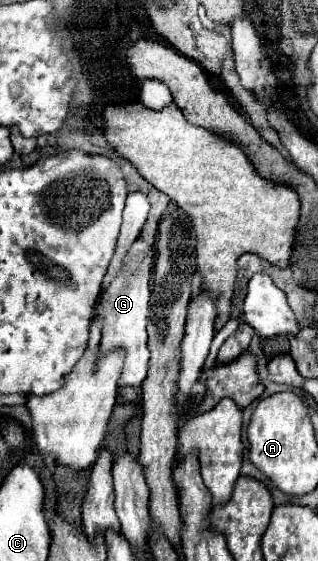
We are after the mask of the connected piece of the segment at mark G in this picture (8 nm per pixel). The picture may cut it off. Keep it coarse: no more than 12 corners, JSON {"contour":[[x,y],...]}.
{"contour":[[137,239],[97,301],[101,353],[125,349],[119,387],[147,375],[149,279],[157,251]]}

